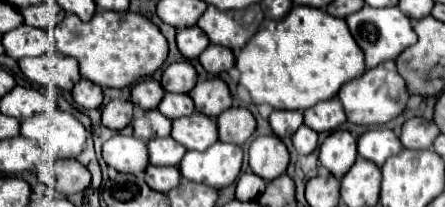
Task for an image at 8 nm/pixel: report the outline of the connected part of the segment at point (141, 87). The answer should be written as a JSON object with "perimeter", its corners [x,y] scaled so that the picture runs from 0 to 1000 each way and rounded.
{"perimeter":[[[319,382],[297,420],[297,498],[319,527],[351,527],[369,469],[369,430],[346,382]]]}

